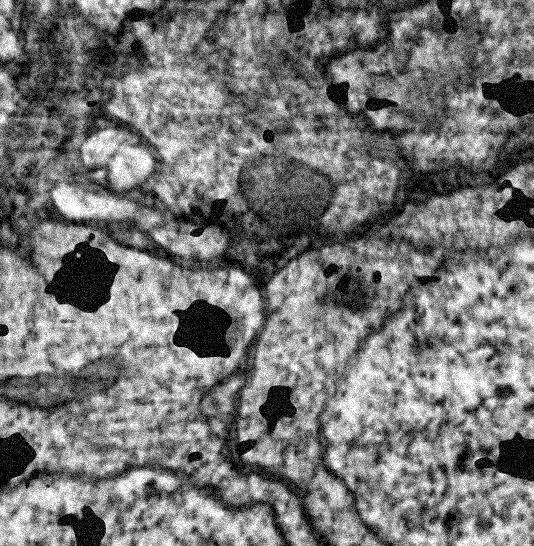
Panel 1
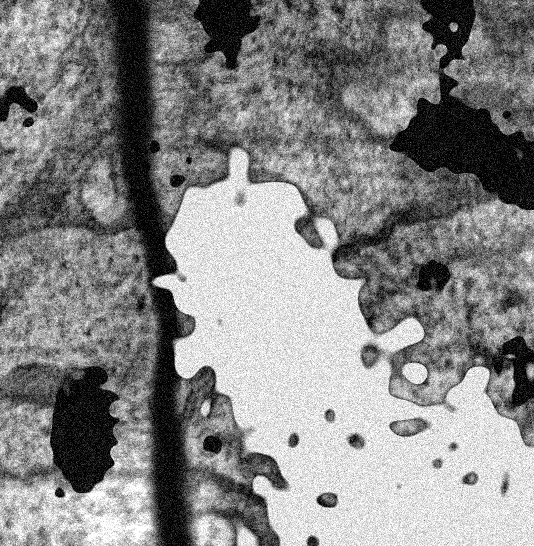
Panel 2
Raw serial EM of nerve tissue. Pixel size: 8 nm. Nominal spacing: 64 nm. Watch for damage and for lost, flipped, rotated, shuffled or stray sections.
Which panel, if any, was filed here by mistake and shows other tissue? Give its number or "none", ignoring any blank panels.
none

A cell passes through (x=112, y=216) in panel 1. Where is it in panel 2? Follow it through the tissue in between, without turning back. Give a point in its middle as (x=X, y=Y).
(x=107, y=208)

